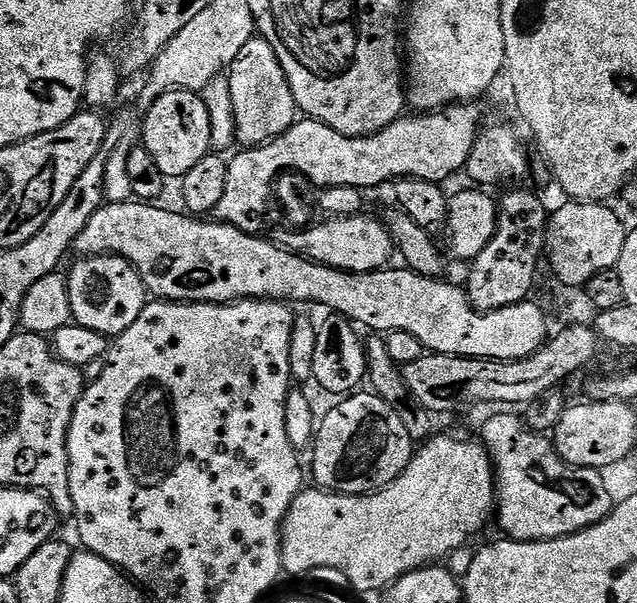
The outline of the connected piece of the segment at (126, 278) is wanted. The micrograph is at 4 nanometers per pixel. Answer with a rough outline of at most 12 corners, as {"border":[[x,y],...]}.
{"border":[[122,257],[75,262],[66,277],[73,320],[110,339],[148,304]]}

